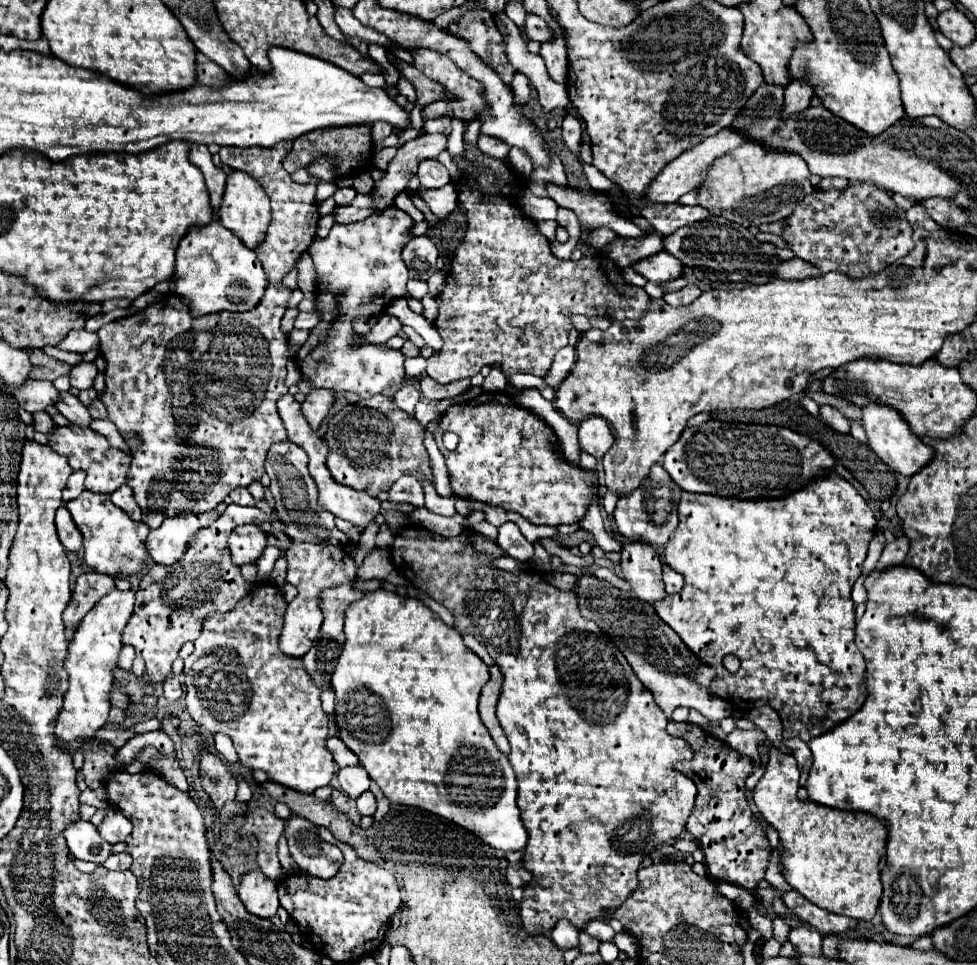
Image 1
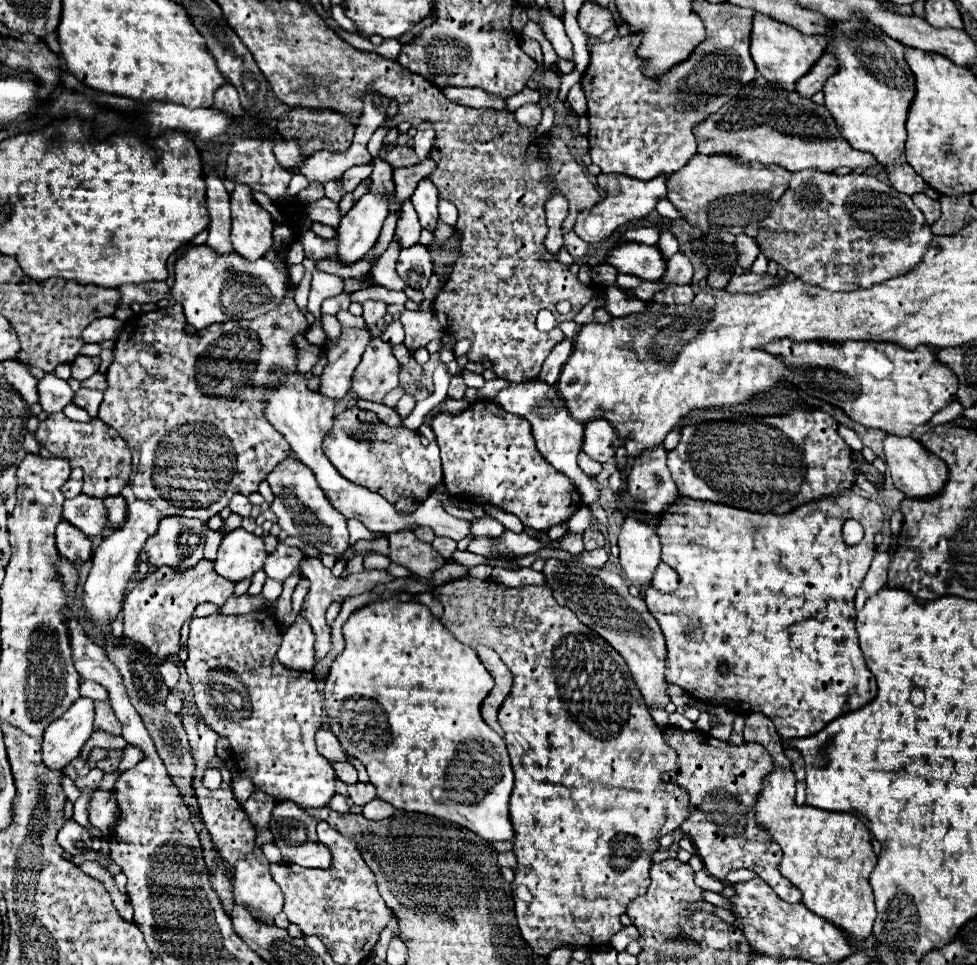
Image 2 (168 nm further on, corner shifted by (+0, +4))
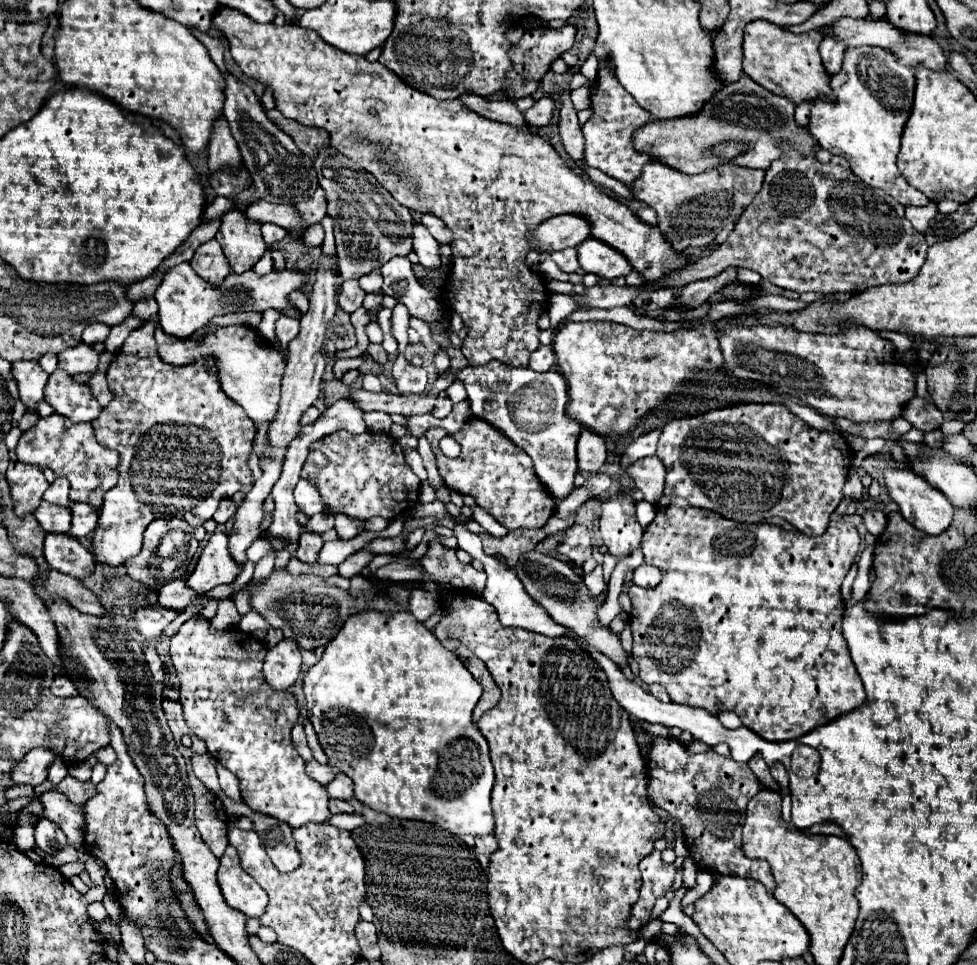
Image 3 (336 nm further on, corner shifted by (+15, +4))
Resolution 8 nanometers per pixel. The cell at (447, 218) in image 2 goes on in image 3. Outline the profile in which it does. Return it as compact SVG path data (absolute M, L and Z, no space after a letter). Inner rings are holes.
M424 214L424 216L420 218L420 222L428 228L428 232L432 234L432 238L434 238L438 244L452 244L452 230L446 228L436 216Z

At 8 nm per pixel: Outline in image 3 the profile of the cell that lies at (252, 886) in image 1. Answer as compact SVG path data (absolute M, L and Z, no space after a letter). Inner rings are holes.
M228 846L220 858L218 886L230 908L242 912L246 918L260 918L268 904L268 894L240 868L236 848Z

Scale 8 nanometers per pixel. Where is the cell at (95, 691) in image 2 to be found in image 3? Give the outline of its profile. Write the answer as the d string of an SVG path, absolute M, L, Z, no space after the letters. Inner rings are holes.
M56 676L52 682L52 694L60 696L60 698L68 698L68 696L78 696L76 686L72 684L72 680L68 680L66 676Z

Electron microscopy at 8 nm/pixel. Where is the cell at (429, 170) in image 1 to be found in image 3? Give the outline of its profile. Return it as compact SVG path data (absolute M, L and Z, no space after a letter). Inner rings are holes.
M416 222L412 236L414 236L414 252L418 254L420 264L426 270L436 270L440 266L440 246L438 246L438 242L432 240L430 232L420 222Z

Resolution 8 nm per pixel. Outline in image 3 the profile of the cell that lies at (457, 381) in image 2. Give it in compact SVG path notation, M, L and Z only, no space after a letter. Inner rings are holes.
M442 392L442 394L438 394L438 398L436 398L436 406L434 406L434 410L432 410L432 416L436 416L436 418L446 418L448 414L450 414L450 410L452 410L452 402L450 402L450 398Z

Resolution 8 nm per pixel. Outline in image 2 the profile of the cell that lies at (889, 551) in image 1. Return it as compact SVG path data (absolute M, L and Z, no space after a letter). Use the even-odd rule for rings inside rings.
M877 552L873 562L871 562L871 568L867 572L867 576L863 578L863 584L861 588L873 596L875 592L879 592L885 584L887 584L887 570L889 570L889 564L891 564L891 554L889 552Z

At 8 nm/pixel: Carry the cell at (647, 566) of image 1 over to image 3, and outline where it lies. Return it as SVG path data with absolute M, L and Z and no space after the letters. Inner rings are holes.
M610 494L602 504L600 534L612 556L626 558L642 542L642 526L636 520L636 500L630 494Z

